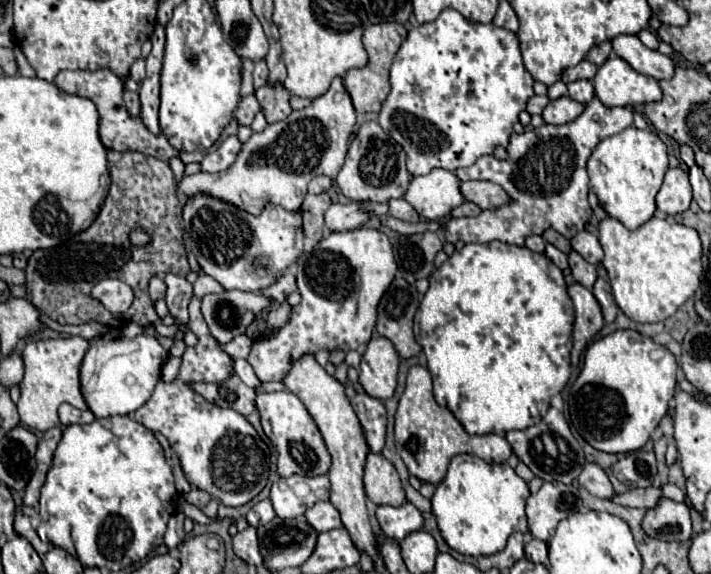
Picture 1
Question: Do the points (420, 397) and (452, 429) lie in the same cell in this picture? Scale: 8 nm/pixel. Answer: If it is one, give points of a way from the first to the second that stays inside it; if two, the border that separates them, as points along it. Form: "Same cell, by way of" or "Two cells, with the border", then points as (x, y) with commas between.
Same cell, by way of (437, 413)

